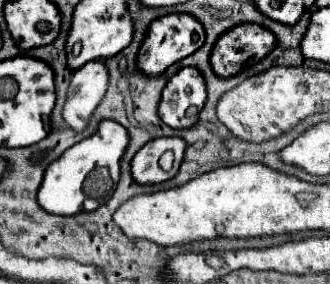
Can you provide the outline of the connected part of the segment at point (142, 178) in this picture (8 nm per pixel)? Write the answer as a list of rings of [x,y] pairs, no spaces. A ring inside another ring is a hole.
[[[166,136],[166,138],[154,138],[150,140],[132,160],[132,176],[140,184],[158,184],[174,178],[178,174],[178,168],[182,164],[186,152],[186,142],[176,136]],[[172,150],[174,152],[174,166],[172,170],[162,170],[158,160],[164,152]]]

